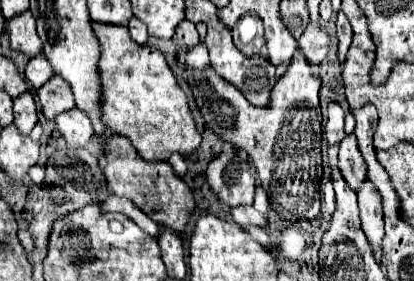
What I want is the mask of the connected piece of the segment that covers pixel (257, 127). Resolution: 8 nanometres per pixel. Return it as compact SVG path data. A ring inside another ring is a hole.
M205 23L196 24L200 35L200 42L193 47L188 54L187 62L206 63L199 69L206 73L191 75L193 95L197 99L197 105L201 109L203 119L207 121L207 127L219 135L223 141L235 143L237 147L245 149L251 163L257 169L257 175L261 179L261 187L269 195L271 209L277 211L279 217L287 221L301 221L301 219L315 219L321 211L319 201L319 185L323 177L323 161L321 161L321 107L319 107L319 89L321 79L313 73L313 67L305 59L305 55L297 49L289 69L285 75L277 81L277 87L273 89L273 105L267 109L257 109L249 105L249 101L243 97L243 93L227 83L223 77L219 77L211 68L208 49L205 45L207 26Z

